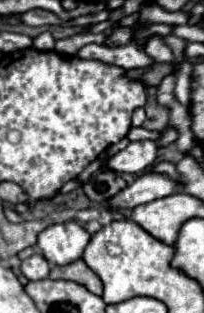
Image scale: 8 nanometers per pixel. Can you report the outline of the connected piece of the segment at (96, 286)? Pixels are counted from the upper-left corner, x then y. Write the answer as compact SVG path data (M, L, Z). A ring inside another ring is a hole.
M77 259L69 265L63 267L53 267L49 273L49 279L65 279L65 281L73 281L83 285L87 291L91 291L93 295L101 295L103 293L103 285L101 279L85 265L83 259Z

